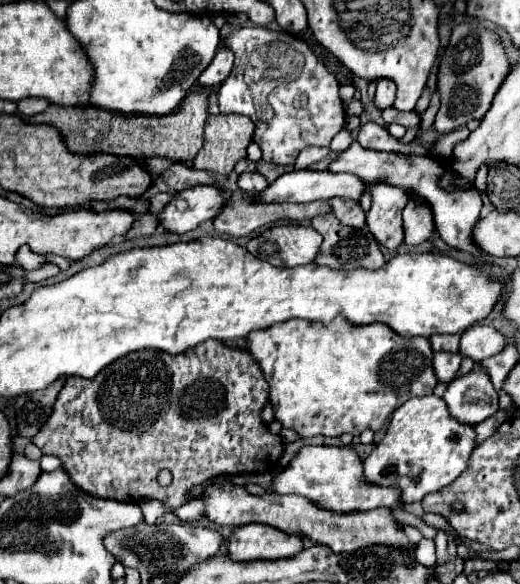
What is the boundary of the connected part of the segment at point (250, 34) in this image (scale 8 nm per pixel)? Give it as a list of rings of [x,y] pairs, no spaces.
[[[242,27],[230,33],[222,47],[228,47],[236,55],[236,63],[228,79],[220,85],[218,101],[220,113],[240,113],[254,121],[254,141],[262,147],[264,161],[274,165],[292,165],[296,155],[310,145],[330,145],[332,137],[344,129],[346,113],[342,99],[338,97],[338,81],[336,77],[318,61],[318,57],[310,51],[310,47],[284,31],[272,31],[266,27]]]

